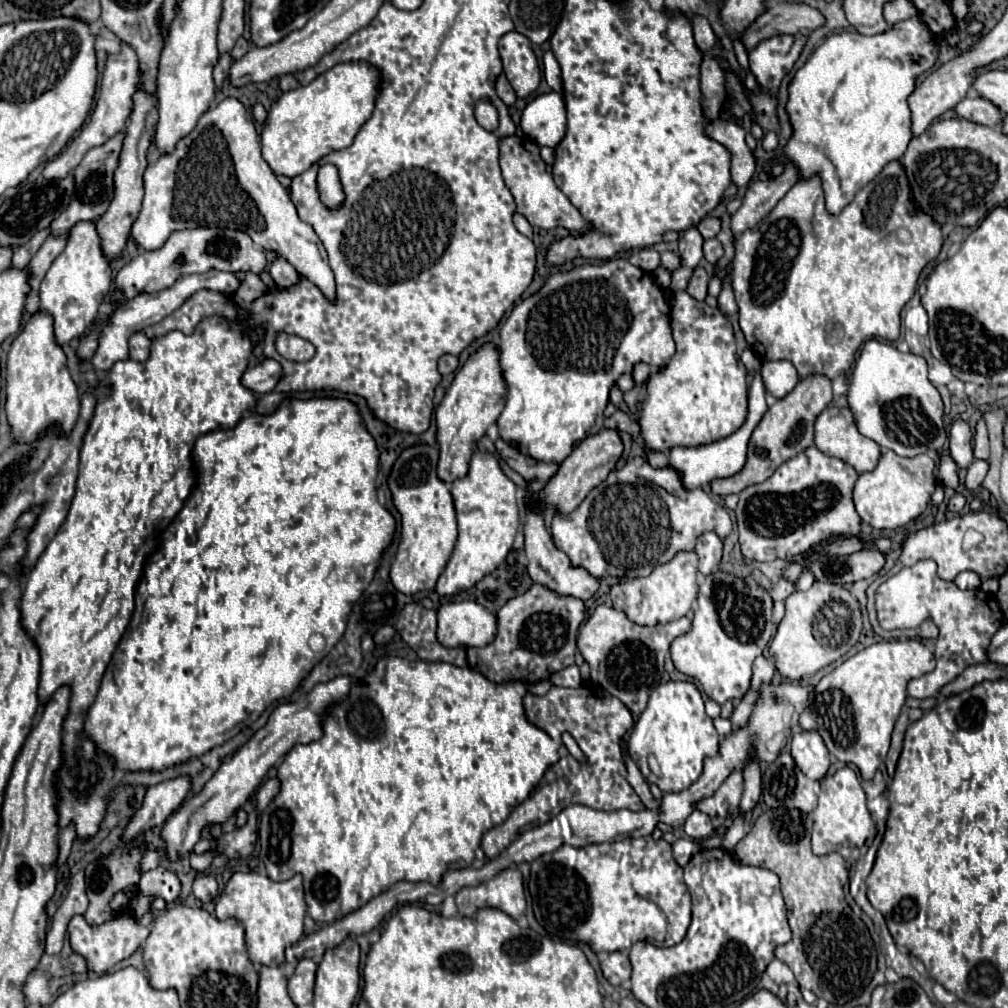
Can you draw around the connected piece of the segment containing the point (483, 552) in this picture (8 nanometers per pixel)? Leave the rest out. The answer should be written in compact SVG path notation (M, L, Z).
M486 452L474 454L470 460L470 470L464 478L454 480L452 498L458 520L458 542L452 552L452 558L438 578L436 592L440 596L452 596L462 590L470 590L504 564L508 552L512 550L514 536L518 530L518 504L516 504L516 486L500 470L498 460Z

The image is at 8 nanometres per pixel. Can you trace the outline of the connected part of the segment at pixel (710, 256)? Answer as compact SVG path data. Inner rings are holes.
M710 238L704 242L704 258L710 262L710 264L716 264L722 256L722 244L716 240L716 238Z

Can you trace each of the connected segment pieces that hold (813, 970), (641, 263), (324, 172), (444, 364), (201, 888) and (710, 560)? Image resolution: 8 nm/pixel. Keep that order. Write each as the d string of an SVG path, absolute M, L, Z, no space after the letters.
M788 808L760 814L748 836L736 844L734 856L742 864L762 866L778 874L792 940L776 948L776 958L794 972L800 988L812 990L818 998L838 1006L856 998L878 970L878 952L866 924L856 918L844 898L840 874L846 860L838 852L832 856L812 854L810 834L806 834L800 812Z
M642 248L642 250L634 250L630 256L630 262L638 268L642 268L644 272L654 272L660 266L660 254L654 248Z
M324 164L318 172L318 186L322 202L328 208L336 208L342 204L342 188L338 184L338 170L332 164Z
M446 354L446 356L442 356L442 358L440 358L438 370L440 370L440 374L442 374L442 376L448 376L448 374L456 372L456 368L458 368L458 358L456 358L456 356Z
M198 874L198 878L194 880L194 886L192 886L192 894L204 904L212 902L218 896L218 884L216 884L214 876Z
M704 532L704 534L698 536L694 552L700 558L700 566L698 566L700 574L708 576L720 564L720 558L722 558L722 540L714 532Z

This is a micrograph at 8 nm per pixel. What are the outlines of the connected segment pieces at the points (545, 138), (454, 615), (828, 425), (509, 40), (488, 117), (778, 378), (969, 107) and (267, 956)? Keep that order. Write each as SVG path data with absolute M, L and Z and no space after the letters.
M548 92L536 96L524 108L520 128L538 146L556 148L566 132L566 104L562 94Z
M446 602L438 608L436 636L446 648L486 646L496 636L496 620L476 602Z
M828 406L818 418L816 418L816 446L820 448L820 452L824 452L826 456L834 456L844 460L846 464L850 464L858 474L862 472L872 472L880 460L880 446L862 436L856 428L854 422L854 414L850 412L850 408L836 408L836 406Z
M512 30L500 38L500 56L506 78L510 80L518 98L526 98L540 84L540 66L530 48L530 40Z
M482 100L482 102L476 104L476 120L486 130L494 130L498 126L498 112L496 112L496 108L488 100Z
M764 360L760 374L766 392L772 394L774 398L784 398L800 380L796 368L786 360L778 360L778 362Z
M964 98L954 106L954 112L964 120L970 120L970 122L976 122L988 128L1000 126L1002 122L1002 112L998 112L994 104L982 98Z
M236 872L224 892L216 898L216 918L238 918L246 930L246 948L252 962L262 966L284 964L284 952L288 946L298 944L304 938L306 902L302 890L302 876L292 876L286 882L274 882L266 874Z

